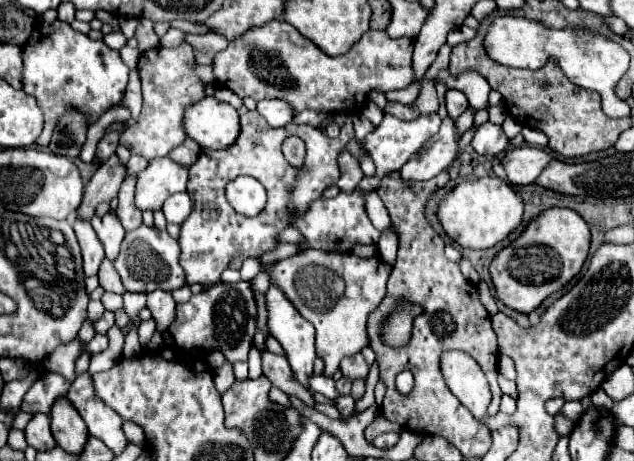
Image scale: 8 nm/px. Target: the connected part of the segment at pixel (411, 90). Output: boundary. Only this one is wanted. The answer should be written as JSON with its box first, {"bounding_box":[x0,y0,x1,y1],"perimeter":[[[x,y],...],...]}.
{"bounding_box":[385,85,421,103],"perimeter":[[[409,85],[405,89],[395,89],[395,91],[389,91],[385,97],[389,101],[397,101],[397,103],[411,103],[419,95],[419,87],[421,85]]]}

